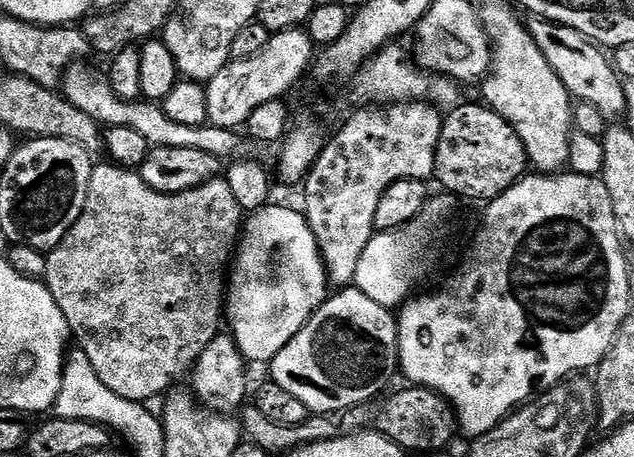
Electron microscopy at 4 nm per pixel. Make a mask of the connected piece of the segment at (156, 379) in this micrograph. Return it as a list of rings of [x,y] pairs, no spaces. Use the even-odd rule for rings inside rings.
[[[93,165],[90,188],[86,192],[86,208],[82,208],[82,216],[78,216],[63,240],[53,250],[47,251],[46,270],[42,278],[54,300],[58,300],[58,308],[62,308],[62,316],[66,316],[66,324],[75,345],[86,352],[86,360],[90,360],[98,380],[102,380],[102,384],[106,384],[110,392],[126,400],[148,404],[151,403],[151,398],[156,398],[159,394],[167,395],[173,389],[171,386],[175,384],[176,378],[182,377],[184,370],[185,374],[191,371],[202,352],[206,352],[206,344],[210,344],[210,340],[221,333],[222,315],[226,310],[226,275],[238,249],[246,214],[234,198],[230,184],[223,177],[211,178],[206,184],[190,188],[186,192],[163,194],[150,188],[150,184],[146,184],[146,180],[142,180],[135,169],[107,165]]]

